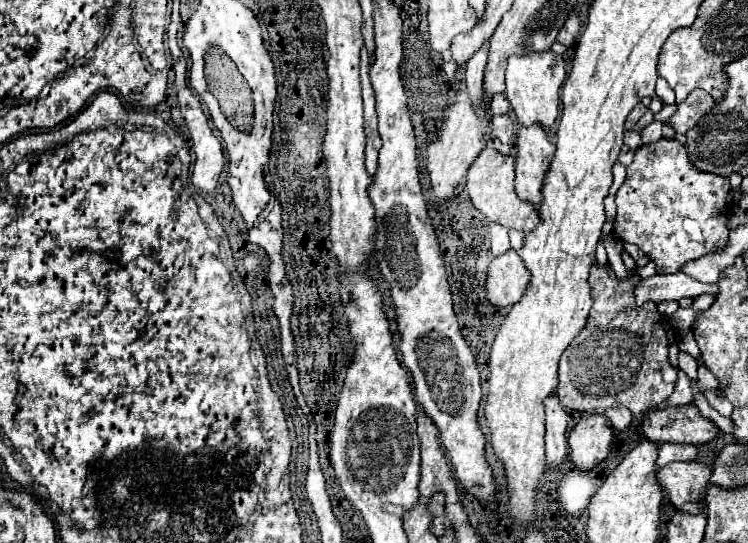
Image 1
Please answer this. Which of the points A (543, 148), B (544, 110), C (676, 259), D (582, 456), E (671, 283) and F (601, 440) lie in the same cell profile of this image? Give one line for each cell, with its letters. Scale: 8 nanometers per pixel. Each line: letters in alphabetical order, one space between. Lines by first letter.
A
B
C
D F
E

